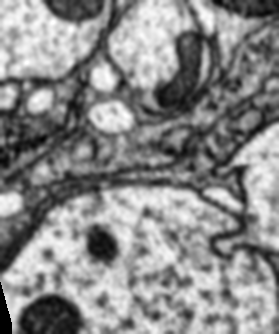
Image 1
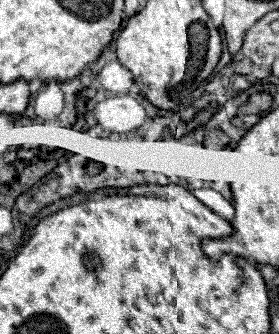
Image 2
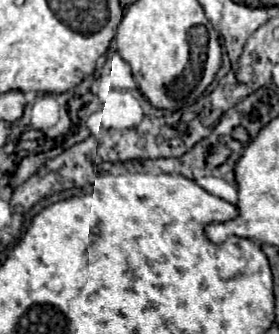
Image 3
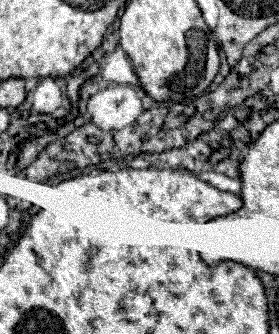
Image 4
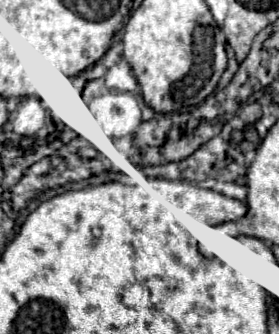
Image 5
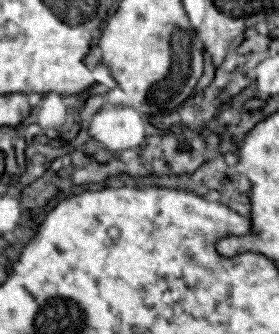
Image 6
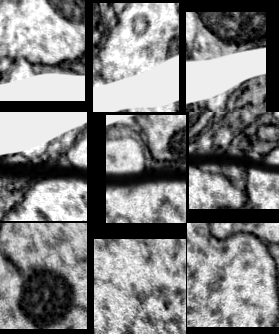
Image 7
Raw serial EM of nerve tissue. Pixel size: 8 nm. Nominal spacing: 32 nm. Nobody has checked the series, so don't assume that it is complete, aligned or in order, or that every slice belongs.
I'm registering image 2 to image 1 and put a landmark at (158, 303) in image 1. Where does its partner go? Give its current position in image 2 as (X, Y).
(147, 324)

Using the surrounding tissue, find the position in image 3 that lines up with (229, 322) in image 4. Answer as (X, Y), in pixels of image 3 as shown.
(235, 297)

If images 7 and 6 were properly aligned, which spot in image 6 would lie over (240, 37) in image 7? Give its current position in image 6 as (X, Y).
(246, 13)

